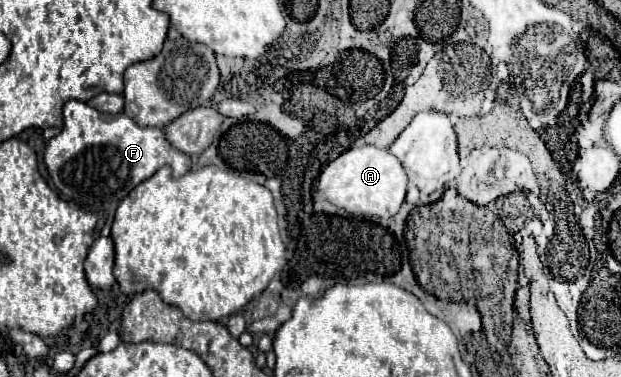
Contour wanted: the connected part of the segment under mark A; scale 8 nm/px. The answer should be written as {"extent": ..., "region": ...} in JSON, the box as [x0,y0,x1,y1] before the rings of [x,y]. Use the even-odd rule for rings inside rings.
{"extent":[313,142,422,242],"region":[[[355,142],[350,147],[350,150],[342,152],[336,160],[332,160],[332,162],[322,170],[322,174],[320,174],[318,179],[317,188],[313,192],[313,209],[316,213],[342,216],[343,218],[362,219],[380,224],[387,230],[390,230],[390,232],[396,236],[396,240],[400,242],[400,236],[404,238],[407,216],[414,206],[406,203],[404,200],[404,198],[406,198],[406,188],[407,191],[412,188],[419,190],[419,200],[422,200],[422,192],[420,192],[420,189],[416,186],[409,185],[408,176],[406,176],[406,172],[404,172],[404,166],[400,164],[400,160],[396,160],[396,156],[392,156],[392,154],[388,152],[388,148],[376,148],[374,144],[356,146]]]}

